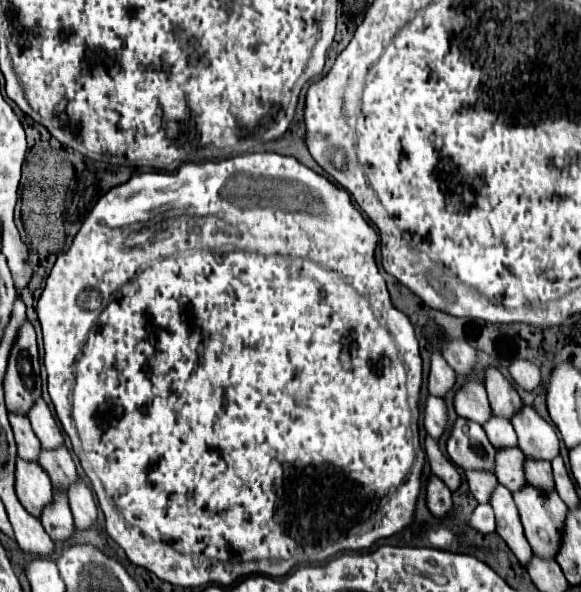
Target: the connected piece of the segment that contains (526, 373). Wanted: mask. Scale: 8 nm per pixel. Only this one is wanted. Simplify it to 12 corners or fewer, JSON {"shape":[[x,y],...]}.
{"shape":[[516,356],[508,370],[513,381],[533,391],[541,381],[531,361]]}

